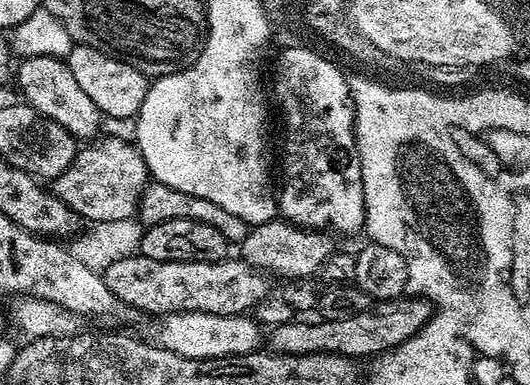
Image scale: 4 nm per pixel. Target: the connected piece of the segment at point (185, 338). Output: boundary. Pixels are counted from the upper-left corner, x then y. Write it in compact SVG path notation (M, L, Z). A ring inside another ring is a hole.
M208 312L163 314L157 319L153 341L168 352L189 358L223 358L233 354L251 354L264 342L264 330L253 317L233 314L216 316Z

